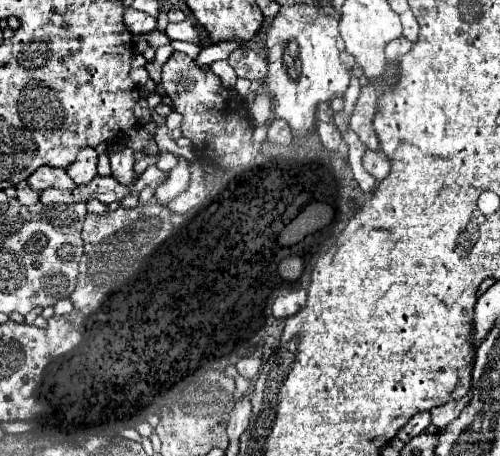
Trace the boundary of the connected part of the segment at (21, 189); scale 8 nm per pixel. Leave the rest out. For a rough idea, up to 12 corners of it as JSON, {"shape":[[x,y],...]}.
{"shape":[[22,181],[16,187],[16,197],[22,205],[38,201],[40,193],[32,191]]}

